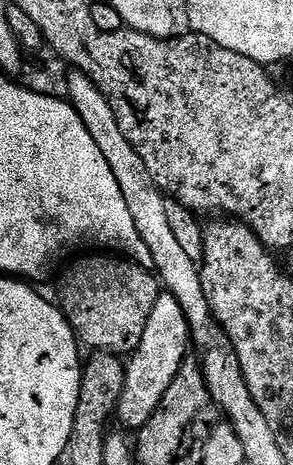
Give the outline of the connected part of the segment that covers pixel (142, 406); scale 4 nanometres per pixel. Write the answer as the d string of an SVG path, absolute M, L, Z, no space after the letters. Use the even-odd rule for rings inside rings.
M168 291L162 292L161 296L155 299L155 307L151 307L151 319L147 319L147 327L143 327L143 339L139 339L139 347L133 350L125 366L125 386L123 395L117 404L115 417L116 420L119 419L126 425L126 427L124 426L126 430L140 431L149 422L151 415L155 415L163 395L167 395L167 387L171 387L171 379L175 379L175 375L190 356L189 349L191 353L187 315L183 313L179 299L175 299L173 294Z

